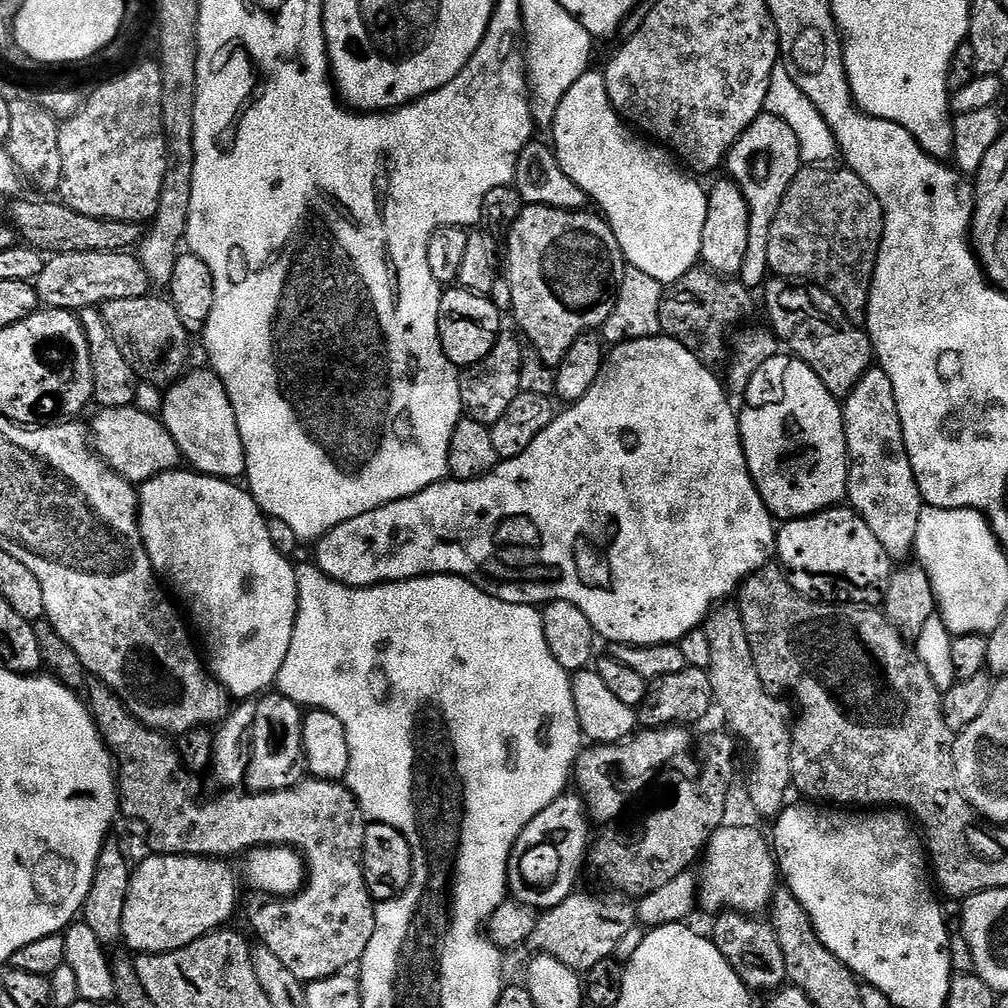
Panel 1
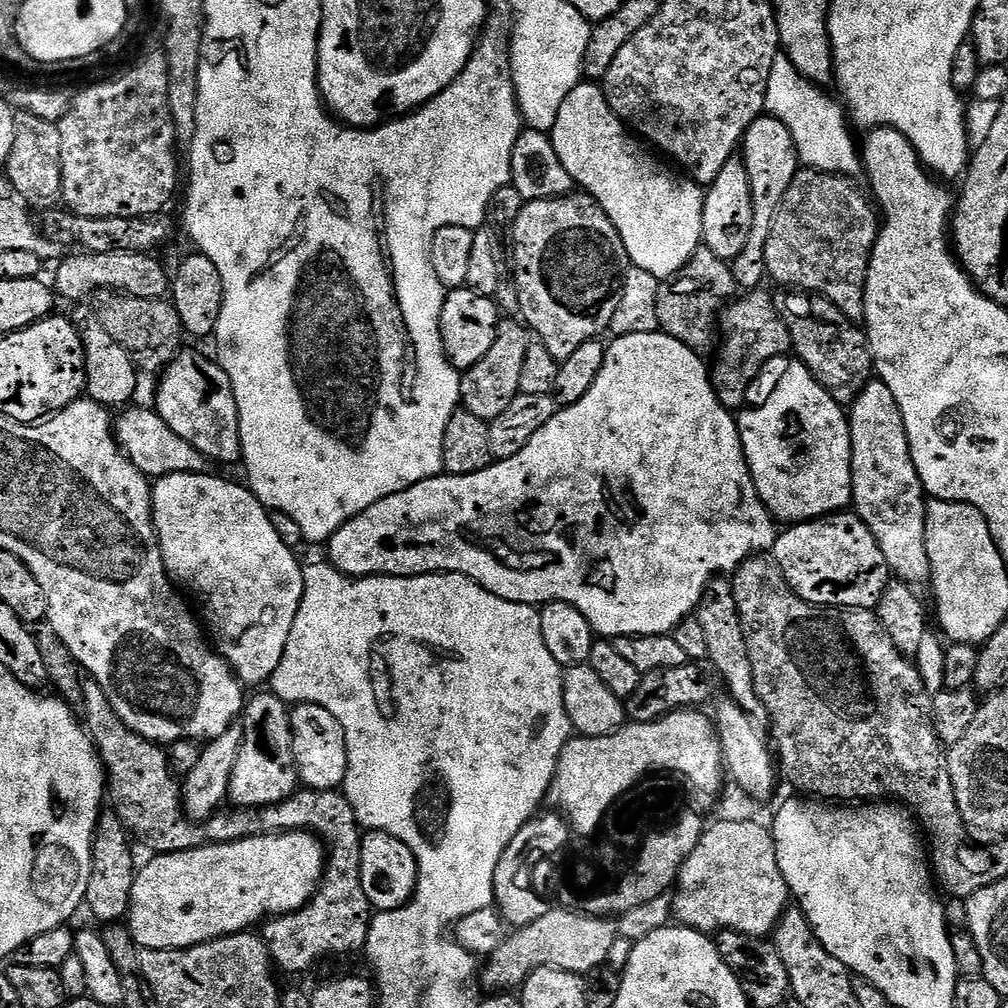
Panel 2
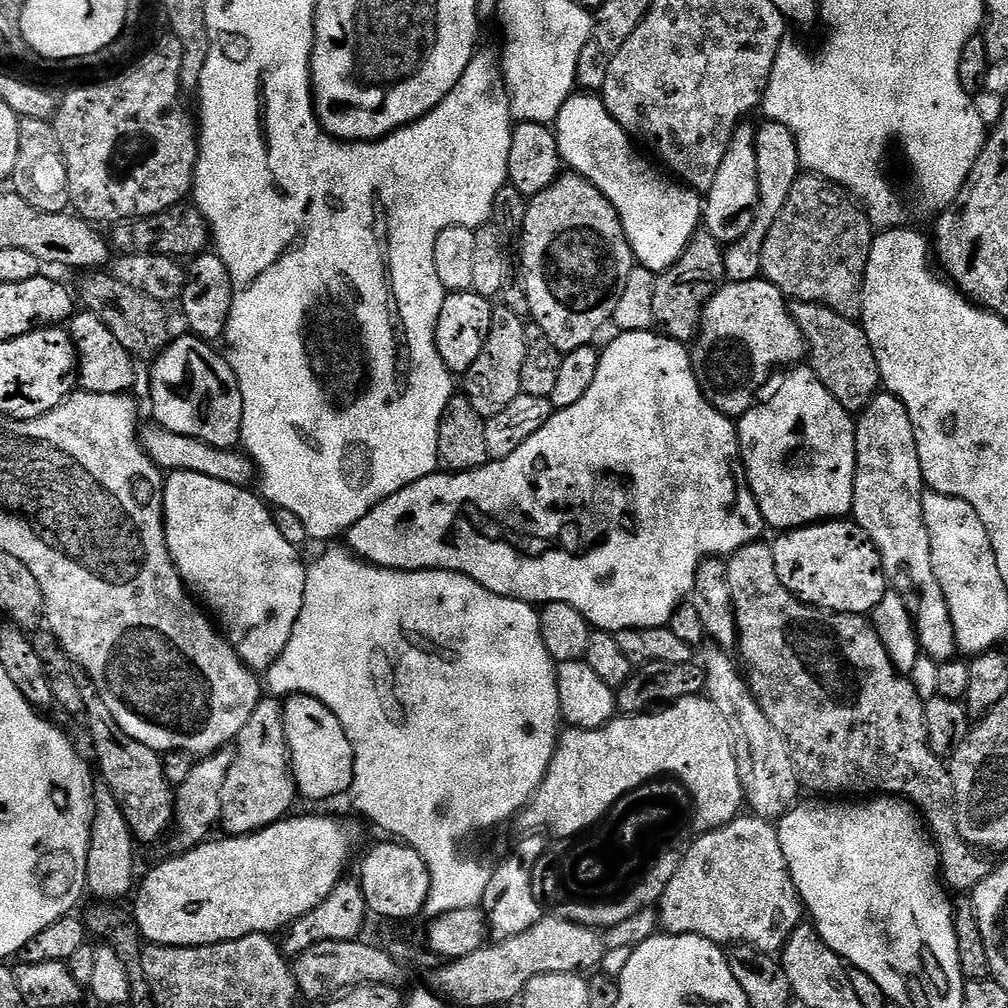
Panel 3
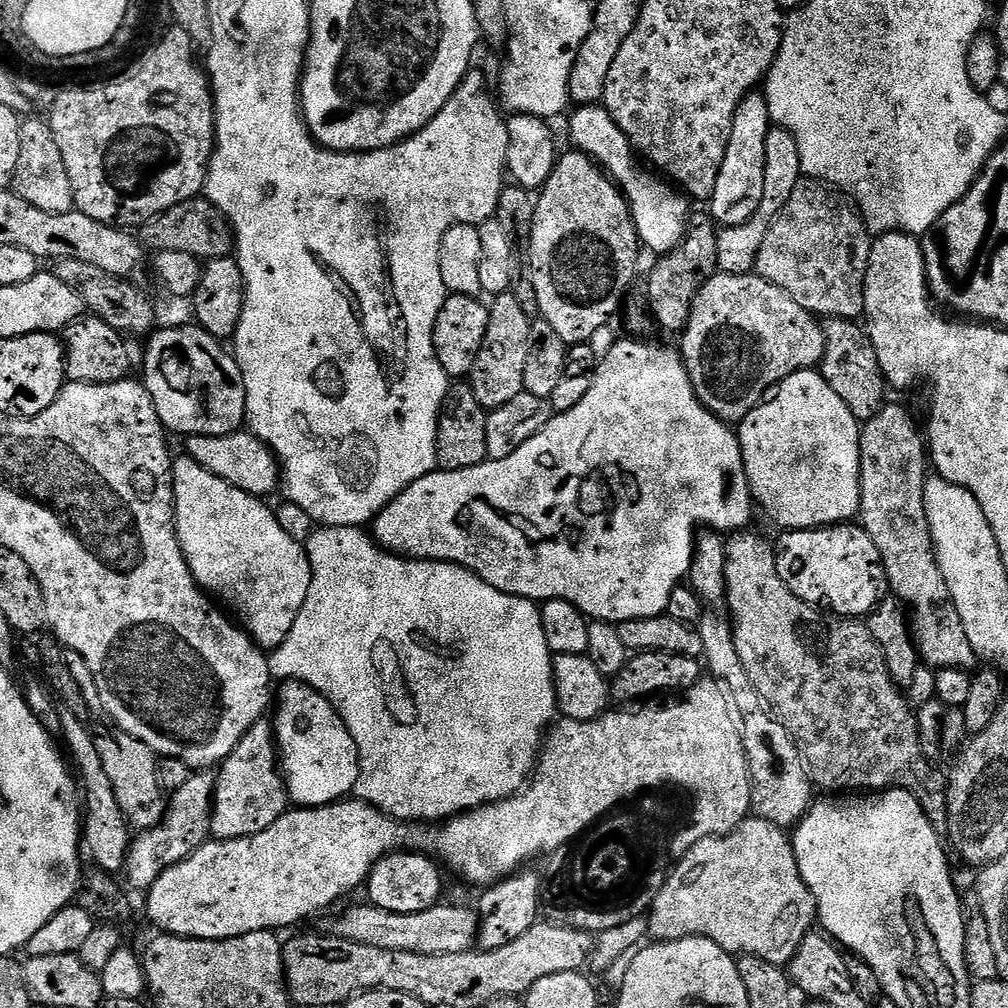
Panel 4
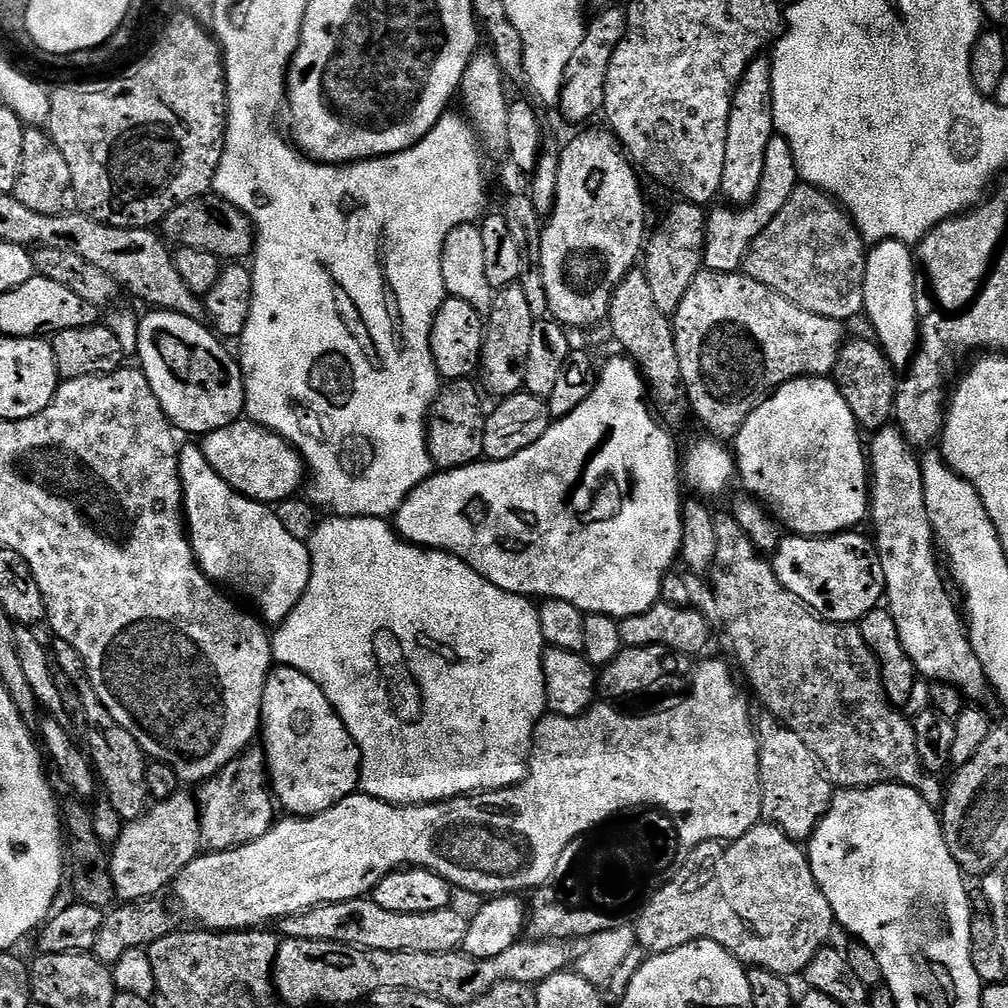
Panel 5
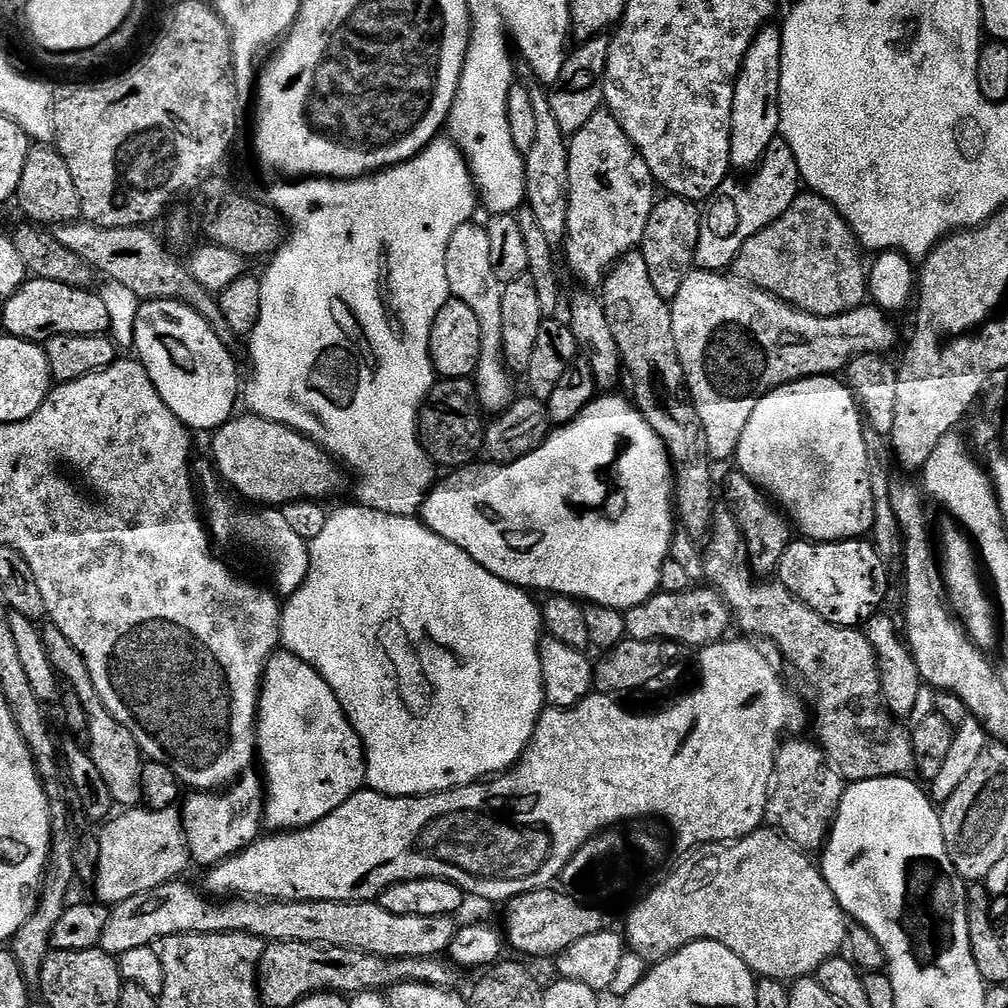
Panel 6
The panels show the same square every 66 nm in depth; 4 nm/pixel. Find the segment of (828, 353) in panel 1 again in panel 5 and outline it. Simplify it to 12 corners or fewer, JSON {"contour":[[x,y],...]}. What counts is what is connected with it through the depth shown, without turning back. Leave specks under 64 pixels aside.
{"contour":[[849,339],[834,382],[865,433],[893,423],[898,372],[875,339]]}

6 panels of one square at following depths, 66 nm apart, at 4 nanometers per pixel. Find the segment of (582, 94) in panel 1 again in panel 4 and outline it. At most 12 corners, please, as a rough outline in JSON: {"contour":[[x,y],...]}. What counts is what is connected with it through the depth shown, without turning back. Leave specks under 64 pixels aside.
{"contour":[[580,106],[573,145],[624,193],[641,245],[671,252],[689,201],[637,159],[604,107]]}

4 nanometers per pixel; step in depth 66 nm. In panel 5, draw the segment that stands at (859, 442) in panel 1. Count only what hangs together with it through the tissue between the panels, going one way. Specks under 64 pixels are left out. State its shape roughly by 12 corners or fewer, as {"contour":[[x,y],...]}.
{"contour":[[866,448],[886,607],[925,681],[990,692],[940,577],[921,457]]}

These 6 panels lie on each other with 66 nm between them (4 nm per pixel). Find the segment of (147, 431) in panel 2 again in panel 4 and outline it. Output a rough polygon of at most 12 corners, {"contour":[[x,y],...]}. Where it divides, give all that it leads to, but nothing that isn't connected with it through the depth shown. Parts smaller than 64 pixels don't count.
{"contour":[[247,430],[187,437],[187,455],[251,496],[282,484],[280,461]]}

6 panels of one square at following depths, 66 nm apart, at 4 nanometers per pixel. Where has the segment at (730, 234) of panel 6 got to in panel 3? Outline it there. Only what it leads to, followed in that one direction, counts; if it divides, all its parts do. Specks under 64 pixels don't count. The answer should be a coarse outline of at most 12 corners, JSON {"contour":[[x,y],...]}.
{"contour":[[756,128],[754,226],[724,248],[731,282],[761,279],[762,246],[802,175],[796,134]]}

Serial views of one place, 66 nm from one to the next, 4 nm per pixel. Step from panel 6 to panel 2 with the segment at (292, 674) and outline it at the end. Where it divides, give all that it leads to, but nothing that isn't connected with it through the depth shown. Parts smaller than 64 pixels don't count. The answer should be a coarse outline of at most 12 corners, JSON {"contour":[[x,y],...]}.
{"contour":[[322,706],[291,709],[300,784],[343,785],[348,743]]}

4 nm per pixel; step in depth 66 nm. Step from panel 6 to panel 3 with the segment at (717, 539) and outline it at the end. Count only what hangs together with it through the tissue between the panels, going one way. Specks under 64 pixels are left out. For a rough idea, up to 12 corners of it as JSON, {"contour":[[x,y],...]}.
{"contour":[[727,557],[752,697],[809,793],[911,802],[943,883],[990,864],[956,828],[925,697],[867,615]]}

